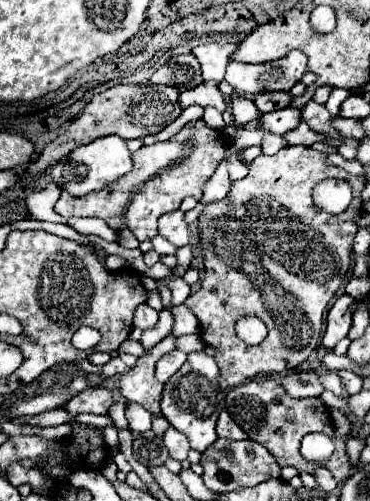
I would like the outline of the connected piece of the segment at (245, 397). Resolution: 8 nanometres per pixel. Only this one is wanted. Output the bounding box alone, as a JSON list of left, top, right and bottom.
[226,380,352,484]

